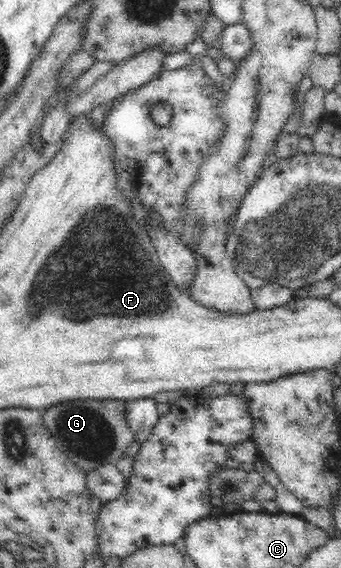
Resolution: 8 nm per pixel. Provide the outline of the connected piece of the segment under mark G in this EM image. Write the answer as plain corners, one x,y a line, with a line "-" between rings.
73,399
41,410
48,432
59,449
82,471
95,471
106,464
115,464
133,446
133,428
127,418
127,400

